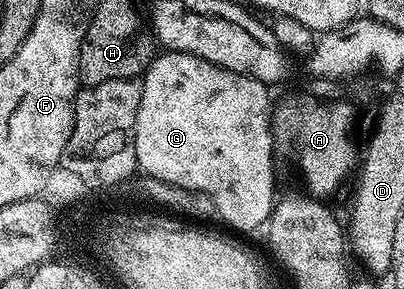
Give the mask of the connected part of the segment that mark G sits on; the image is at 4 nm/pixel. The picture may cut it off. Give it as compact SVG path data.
M161 52L149 63L141 82L141 99L135 124L138 167L150 178L179 188L198 190L213 201L216 217L233 230L257 230L273 213L273 146L270 87L246 74L236 74L194 54Z

